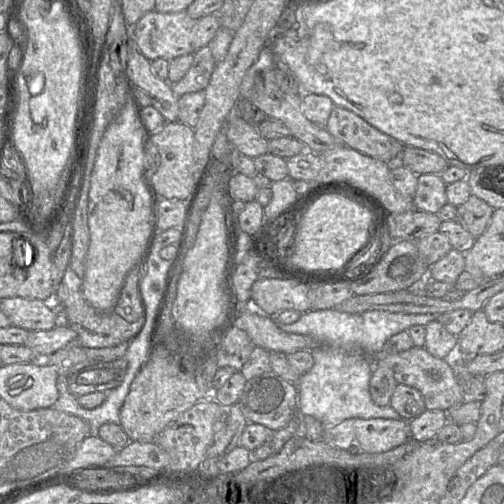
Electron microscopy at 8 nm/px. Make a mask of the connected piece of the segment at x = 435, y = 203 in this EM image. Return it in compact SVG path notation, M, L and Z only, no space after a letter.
M438 174L418 175L417 189L413 197L414 208L437 214L448 203L446 186Z

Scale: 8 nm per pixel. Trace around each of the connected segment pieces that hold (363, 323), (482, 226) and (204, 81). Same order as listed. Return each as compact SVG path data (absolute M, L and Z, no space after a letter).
M333 308L310 310L292 324L282 324L272 317L282 331L309 336L318 342L318 346L311 350L313 367L300 377L298 384L293 384L297 386L297 411L316 418L325 429L351 418L402 419L390 405L378 406L372 401L369 383L373 367L391 336L413 325L425 327L437 316L380 310L351 314Z
M471 195L457 207L456 220L475 238L487 229L494 209L484 200Z
M208 45L194 51L194 59L185 76L171 84L173 93L180 98L186 93L205 90L216 66Z

